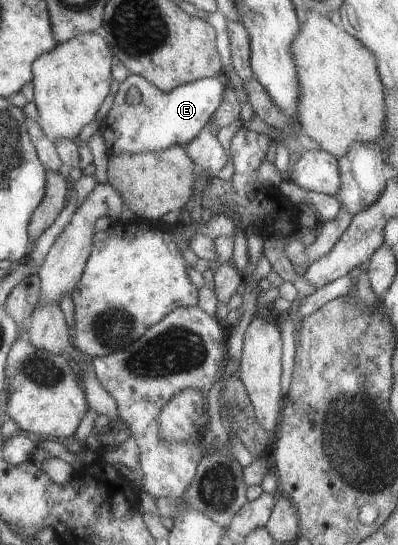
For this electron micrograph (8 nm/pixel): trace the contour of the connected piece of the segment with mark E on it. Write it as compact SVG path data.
M127 74L119 83L113 99L113 103L105 118L99 124L99 132L104 140L106 156L118 156L118 154L140 154L140 152L160 152L170 148L173 144L187 144L206 126L218 104L222 102L224 92L222 77L204 77L191 83L176 86L170 92L162 92L154 84L144 80L142 76Z

